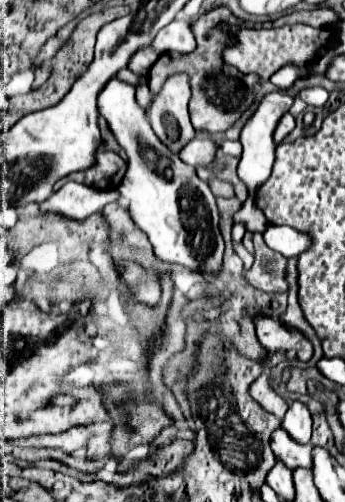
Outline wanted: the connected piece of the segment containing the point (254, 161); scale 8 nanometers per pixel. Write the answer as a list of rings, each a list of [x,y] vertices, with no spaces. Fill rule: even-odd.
[[[271,92],[271,94],[267,94],[267,96],[259,102],[255,114],[247,120],[247,124],[245,124],[243,130],[241,130],[239,142],[243,144],[243,156],[241,156],[241,162],[239,162],[239,166],[237,166],[237,176],[239,176],[239,180],[247,186],[249,196],[255,194],[255,192],[259,190],[259,186],[261,186],[261,184],[269,178],[269,174],[271,174],[271,166],[273,166],[273,160],[275,160],[273,130],[275,130],[279,118],[281,118],[285,112],[289,112],[291,104],[293,104],[293,98],[291,98],[289,94],[285,94],[285,92]]]

